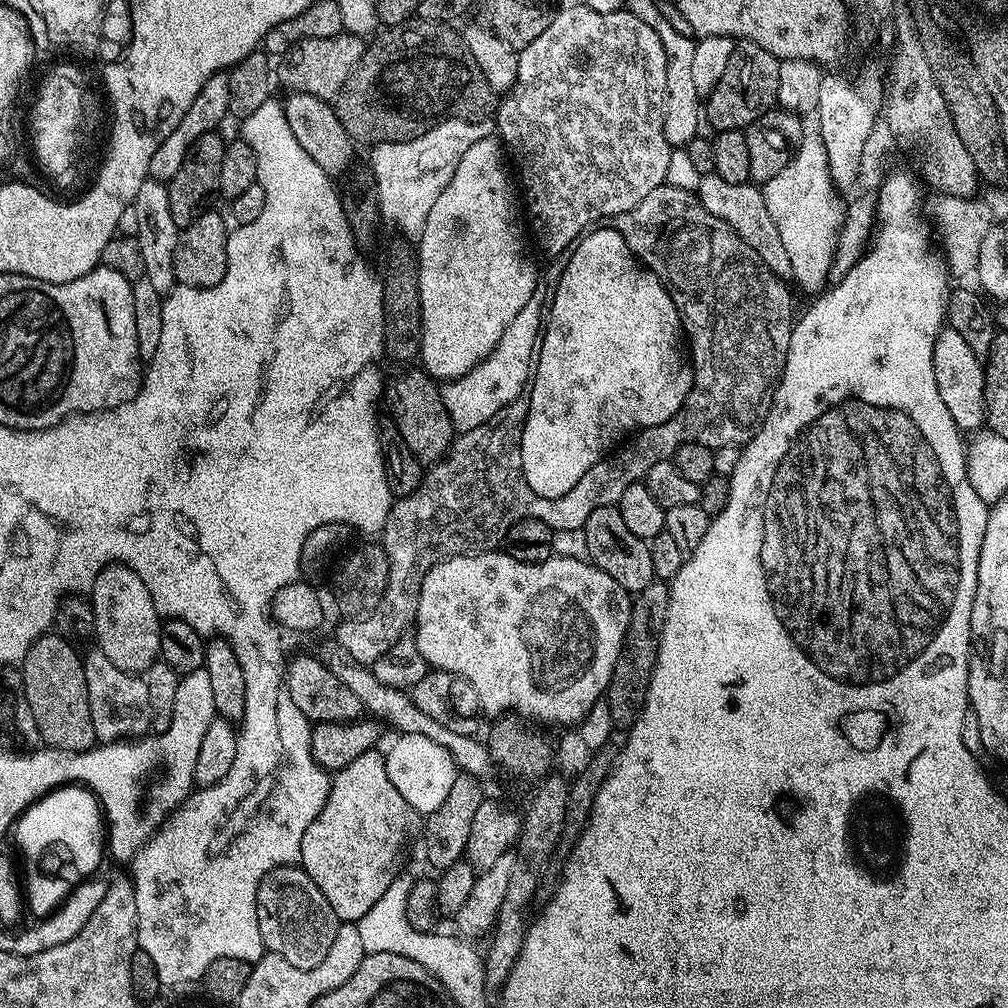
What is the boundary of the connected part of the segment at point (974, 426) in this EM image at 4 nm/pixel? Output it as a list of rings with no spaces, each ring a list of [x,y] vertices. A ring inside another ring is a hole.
[[[949,326],[940,329],[934,342],[934,382],[938,382],[938,395],[946,410],[954,418],[961,433],[972,434],[986,424],[984,414],[984,366],[985,361],[974,354],[968,343]]]

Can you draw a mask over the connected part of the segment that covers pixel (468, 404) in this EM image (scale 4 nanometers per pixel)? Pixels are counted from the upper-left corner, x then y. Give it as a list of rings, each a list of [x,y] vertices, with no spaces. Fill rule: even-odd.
[[[538,286],[534,290],[530,302],[526,302],[526,306],[522,306],[522,310],[518,310],[518,318],[514,318],[514,322],[510,322],[510,326],[506,326],[506,330],[491,354],[485,360],[481,360],[475,368],[471,368],[466,375],[458,377],[457,380],[447,381],[443,385],[446,410],[450,414],[450,422],[457,433],[470,430],[474,426],[482,426],[488,419],[494,418],[494,414],[498,413],[498,410],[502,410],[508,403],[514,402],[525,391],[530,380],[530,366],[532,365],[530,354],[533,353],[533,345],[539,341],[542,335],[542,321],[545,316],[546,292],[544,296],[544,288]]]

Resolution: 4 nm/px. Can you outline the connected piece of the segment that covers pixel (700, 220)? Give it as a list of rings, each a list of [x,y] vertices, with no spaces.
[[[663,183],[658,186],[658,190],[650,190],[650,194],[646,194],[646,198],[642,198],[642,202],[638,202],[638,206],[634,206],[634,210],[626,210],[622,214],[611,217],[610,224],[611,227],[620,231],[622,238],[626,238],[626,242],[637,260],[641,261],[645,268],[650,269],[666,286],[666,290],[680,315],[680,326],[687,343],[690,345],[692,362],[692,389],[686,402],[682,402],[678,414],[674,414],[669,420],[658,426],[650,426],[635,433],[636,448],[632,448],[632,476],[637,476],[639,481],[643,481],[650,466],[654,466],[654,462],[673,459],[675,451],[683,443],[701,443],[702,446],[713,450],[731,444],[739,446],[748,444],[756,437],[756,432],[762,427],[764,419],[768,416],[772,405],[772,395],[776,393],[776,386],[780,382],[784,354],[790,350],[790,334],[792,333],[794,315],[792,316],[792,292],[784,285],[787,283],[781,277],[774,275],[762,262],[762,258],[758,254],[754,254],[754,250],[750,250],[750,246],[746,246],[746,242],[742,242],[742,238],[738,238],[738,234],[734,234],[734,230],[730,230],[730,226],[726,226],[726,222],[722,222],[722,218],[714,218],[714,214],[710,214],[710,210],[701,206],[699,199],[693,193],[678,190],[669,184]]]

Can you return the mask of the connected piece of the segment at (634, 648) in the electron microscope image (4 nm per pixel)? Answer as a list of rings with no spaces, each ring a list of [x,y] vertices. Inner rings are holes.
[[[653,582],[646,590],[635,593],[630,610],[630,626],[626,626],[626,638],[614,666],[614,674],[608,683],[606,703],[610,718],[617,729],[627,730],[640,716],[646,702],[652,671],[658,658],[662,630],[666,626],[666,614],[670,606],[669,585],[664,582]]]

